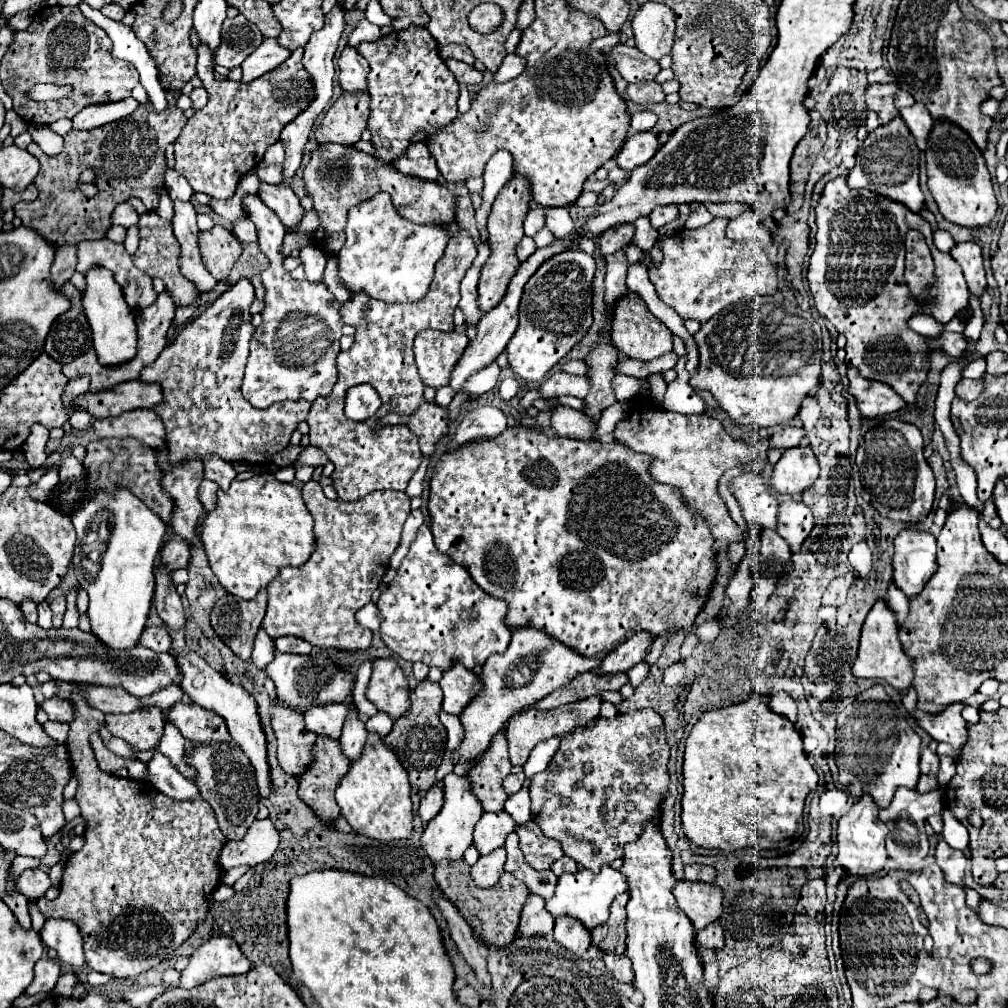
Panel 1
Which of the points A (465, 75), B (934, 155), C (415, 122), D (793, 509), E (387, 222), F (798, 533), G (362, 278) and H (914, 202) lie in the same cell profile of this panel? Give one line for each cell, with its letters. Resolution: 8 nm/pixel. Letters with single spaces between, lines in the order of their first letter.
A
B
C
D F
E G
H

